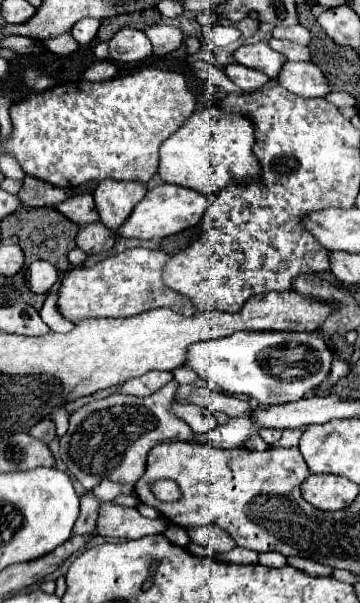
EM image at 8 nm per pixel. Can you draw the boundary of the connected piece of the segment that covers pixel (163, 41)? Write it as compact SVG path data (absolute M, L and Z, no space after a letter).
M154 24L154 26L148 26L144 32L146 32L146 36L150 38L150 42L152 42L152 52L154 52L156 56L164 56L164 54L174 52L174 50L182 44L182 40L184 40L180 28L176 28L176 26Z

